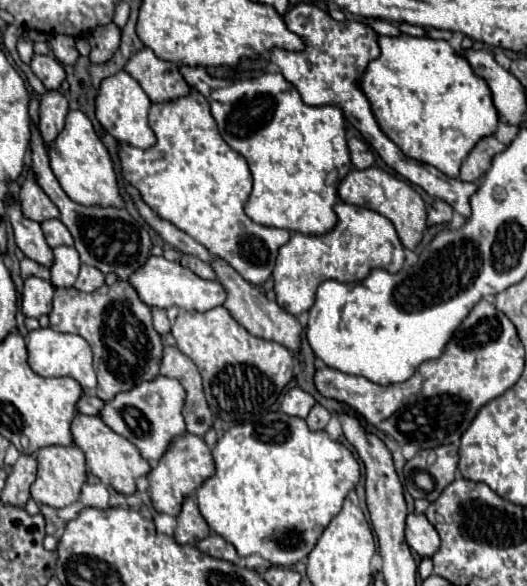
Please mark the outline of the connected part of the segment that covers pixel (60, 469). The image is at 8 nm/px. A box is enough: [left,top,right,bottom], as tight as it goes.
[31,444,87,508]

